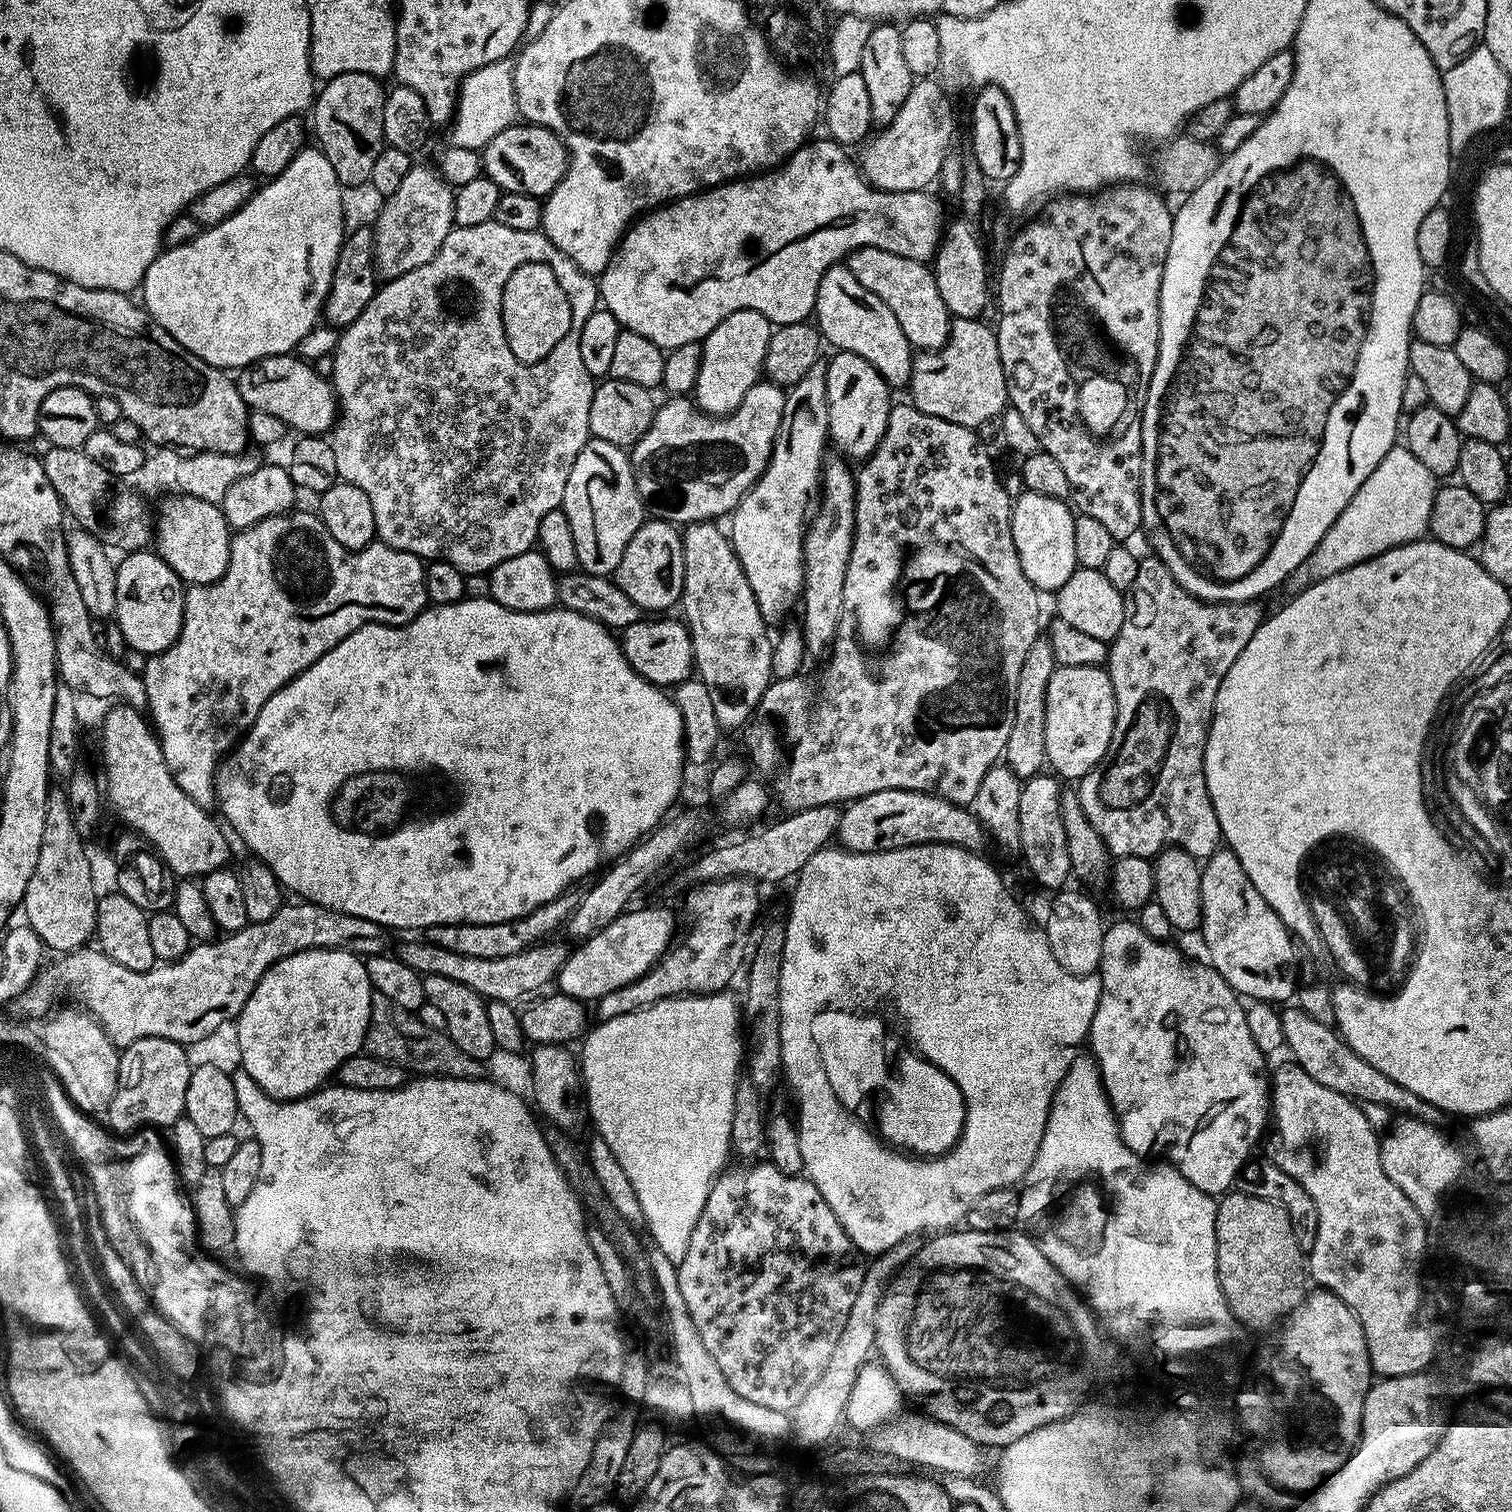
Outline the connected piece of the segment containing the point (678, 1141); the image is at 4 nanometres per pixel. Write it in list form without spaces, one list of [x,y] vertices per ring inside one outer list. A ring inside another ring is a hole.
[[[725,990],[712,992],[708,996],[671,996],[662,1002],[654,1002],[648,1008],[634,1010],[630,1014],[622,1014],[622,1018],[601,1020],[582,1040],[584,1057],[582,1055],[579,1057],[578,1064],[582,1069],[582,1091],[586,1097],[586,1112],[590,1117],[590,1124],[596,1127],[594,1129],[595,1135],[602,1137],[606,1146],[610,1146],[610,1150],[614,1150],[614,1158],[618,1158],[622,1170],[626,1170],[634,1190],[638,1193],[638,1202],[642,1206],[646,1229],[648,1228],[653,1242],[660,1247],[661,1254],[672,1263],[672,1266],[679,1266],[684,1254],[683,1251],[677,1249],[675,1252],[668,1245],[668,1207],[688,1208],[689,1217],[692,1218],[702,1214],[702,1206],[706,1204],[713,1180],[724,1171],[730,1160],[727,1151],[724,1151],[725,1153],[719,1152],[712,1144],[708,1144],[704,1148],[703,1142],[696,1140],[696,1132],[692,1129],[700,1124],[701,1134],[708,1136],[711,1132],[719,1130],[720,1124],[716,1120],[720,1120],[724,1116],[724,1120],[730,1122],[734,1118],[734,1090],[737,1080],[742,1075],[742,1008],[737,997],[735,1000],[730,993],[731,991]]]

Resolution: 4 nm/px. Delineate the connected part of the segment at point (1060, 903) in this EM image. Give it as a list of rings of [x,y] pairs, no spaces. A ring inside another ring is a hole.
[[[1070,888],[1061,889],[1053,896],[1055,898],[1050,904],[1042,930],[1050,942],[1055,961],[1067,973],[1079,976],[1093,975],[1099,969],[1106,927],[1095,902],[1088,895]]]

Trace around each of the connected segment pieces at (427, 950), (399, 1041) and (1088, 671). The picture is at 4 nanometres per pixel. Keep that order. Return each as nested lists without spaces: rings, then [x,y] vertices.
[[[408,940],[398,949],[400,960],[406,962],[406,966],[410,966],[425,978],[450,978],[456,984],[466,986],[471,992],[483,996],[485,1001],[497,1000],[507,1004],[516,1004],[524,999],[527,1001],[544,990],[539,988],[551,985],[570,951],[569,945],[541,942],[518,954],[506,954],[506,958],[470,958],[470,954],[454,954],[454,950],[446,950],[421,940]]]
[[[375,991],[370,1002],[370,1022],[364,1035],[363,1051],[394,1066],[402,1066],[405,1073],[417,1077],[449,1076],[474,1080],[485,1075],[485,1065],[459,1048],[447,1031],[430,1030],[430,1026],[426,1026],[426,1022],[422,1022],[417,1013],[402,1010],[402,1006],[390,1002],[386,994]]]
[[[1054,665],[1045,681],[1041,715],[1044,768],[1060,778],[1086,773],[1098,758],[1112,721],[1110,678],[1103,667]]]

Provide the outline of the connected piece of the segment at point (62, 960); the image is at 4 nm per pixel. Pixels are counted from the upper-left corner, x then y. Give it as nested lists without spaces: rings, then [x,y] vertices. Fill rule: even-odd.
[[[309,902],[295,903],[285,903],[278,910],[278,914],[274,914],[274,918],[266,918],[266,922],[257,924],[249,922],[242,930],[221,935],[221,940],[216,938],[211,942],[193,943],[187,954],[180,959],[157,963],[155,968],[145,972],[126,970],[126,966],[118,966],[114,958],[110,958],[96,946],[65,952],[57,955],[53,964],[48,962],[40,968],[29,987],[21,993],[18,1005],[26,1015],[44,1018],[60,1002],[55,1000],[69,996],[72,999],[69,1001],[75,1002],[100,1023],[102,1030],[117,1049],[128,1048],[142,1038],[166,1038],[191,1046],[214,1035],[227,1020],[235,1021],[246,1006],[250,994],[256,989],[257,982],[282,958],[311,948],[341,948],[344,952],[355,952],[361,958],[379,956],[387,949],[384,947],[388,944],[389,933],[381,924],[358,918],[354,914],[338,912],[334,908],[323,908]]]

